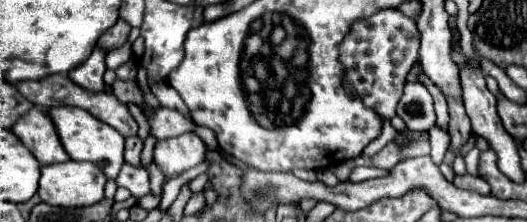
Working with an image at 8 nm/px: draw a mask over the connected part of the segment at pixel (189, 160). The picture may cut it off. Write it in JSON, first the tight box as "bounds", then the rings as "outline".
{"bounds":[153,133,207,175],"outline":[[[183,133],[179,137],[159,141],[155,145],[153,161],[165,175],[177,175],[205,161],[205,153],[207,147],[201,137],[195,133]]]}

